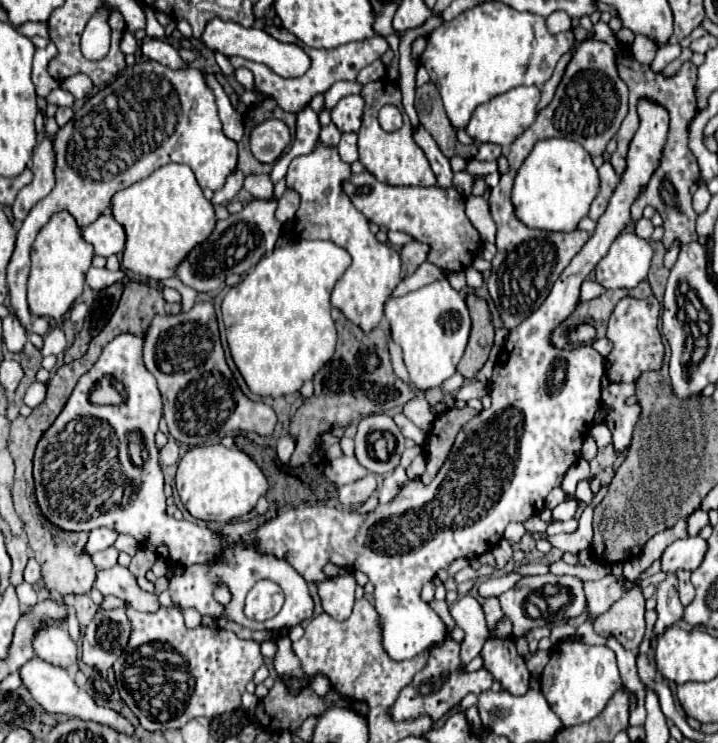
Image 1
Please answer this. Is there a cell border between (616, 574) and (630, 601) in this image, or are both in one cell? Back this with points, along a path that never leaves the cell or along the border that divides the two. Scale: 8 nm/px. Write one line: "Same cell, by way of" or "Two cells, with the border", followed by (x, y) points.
Two cells, with the border (592, 621), (597, 616), (603, 614), (603, 612), (606, 612), (626, 591)

